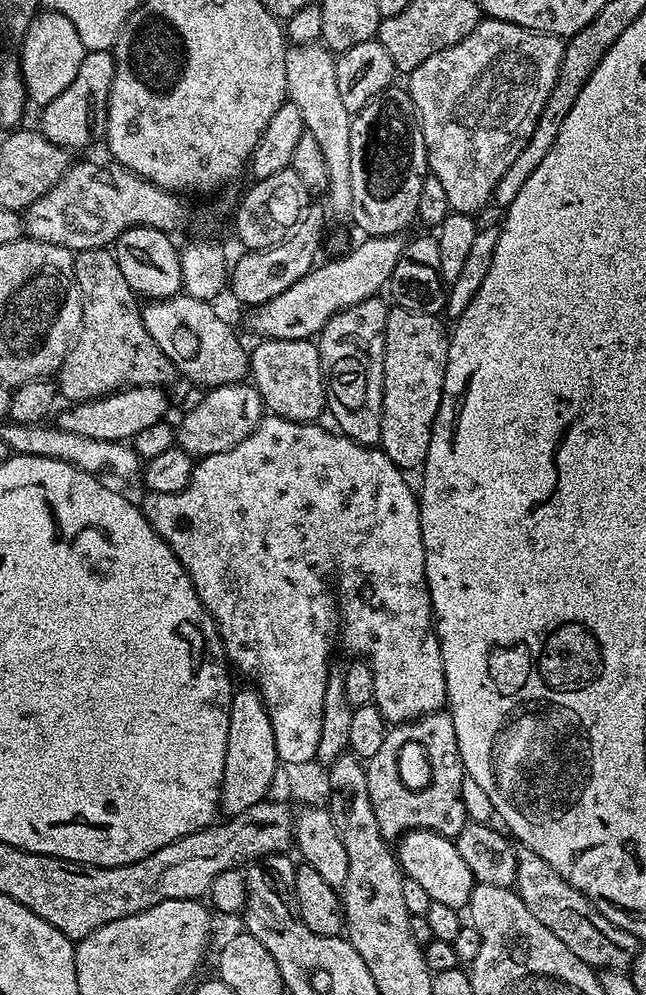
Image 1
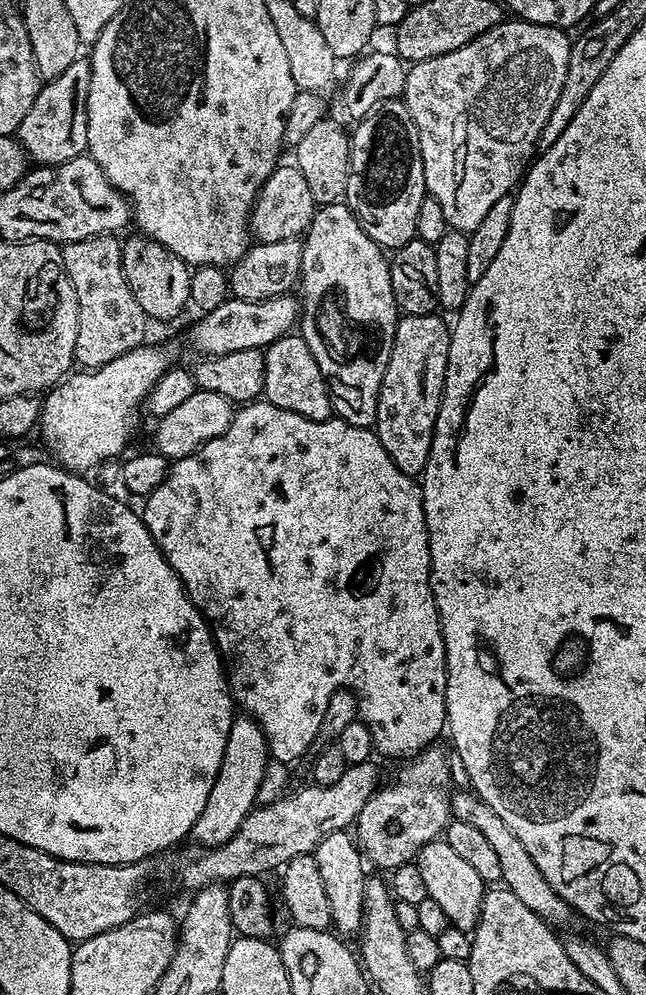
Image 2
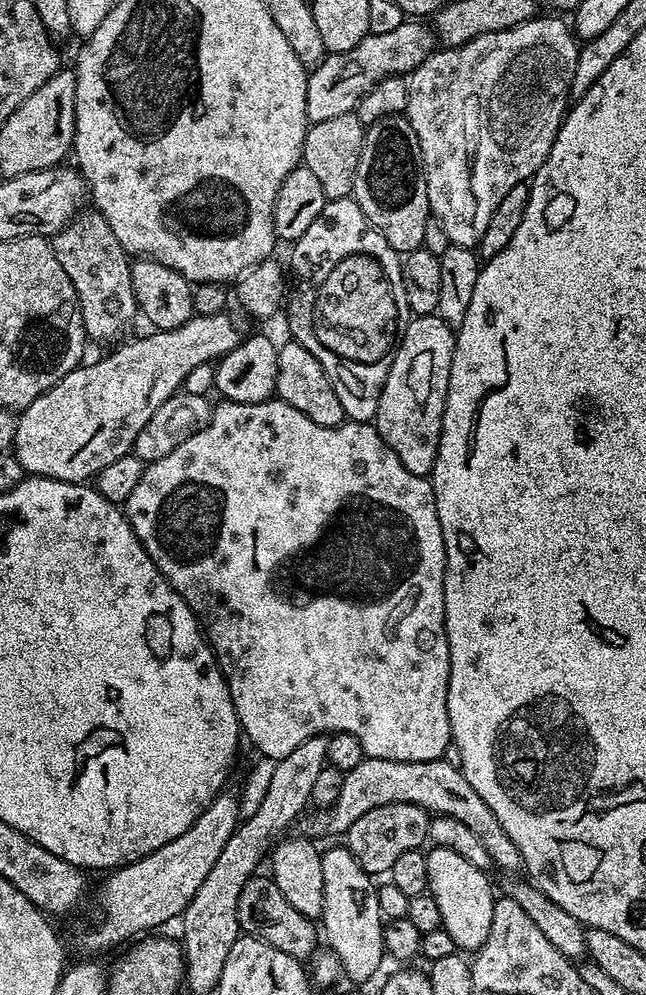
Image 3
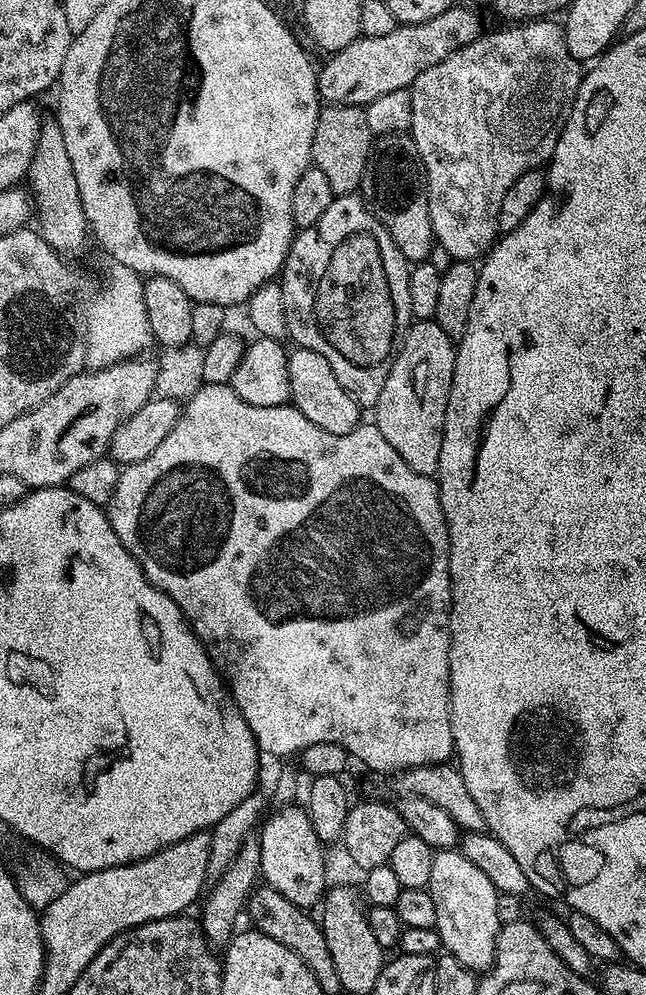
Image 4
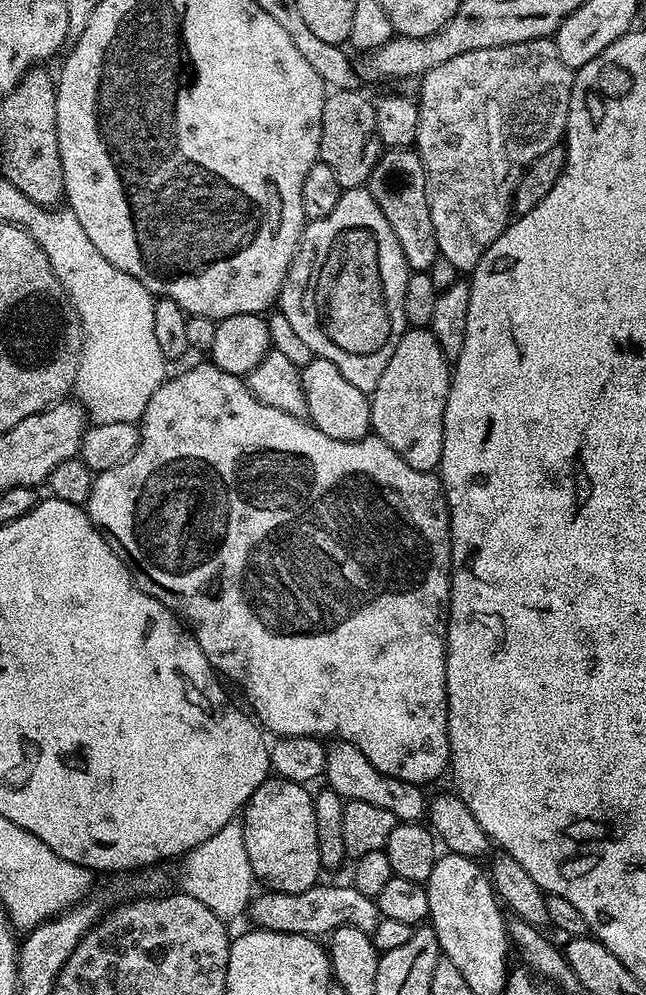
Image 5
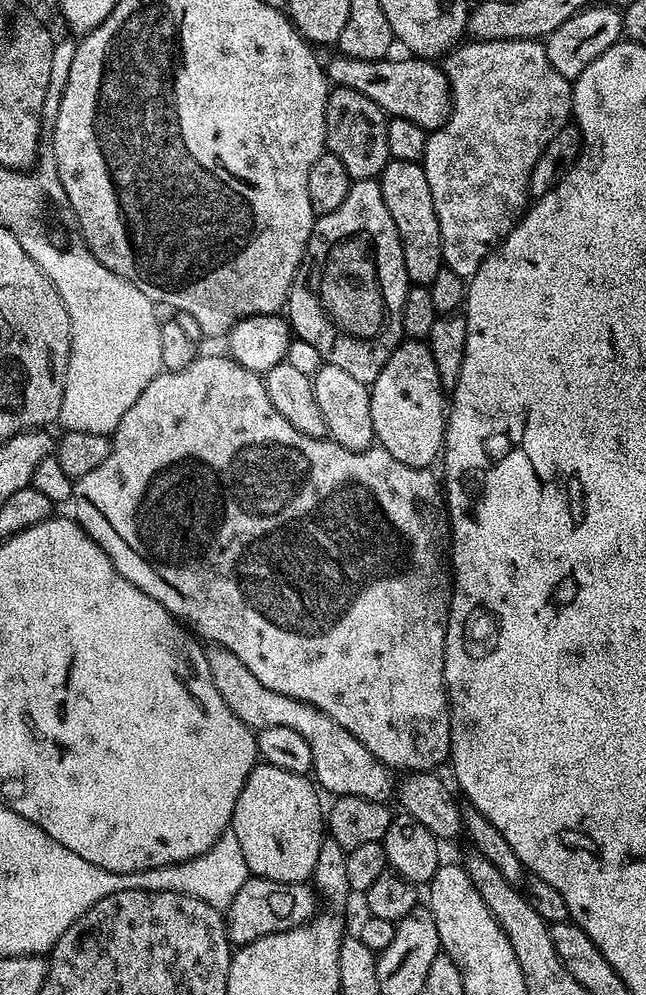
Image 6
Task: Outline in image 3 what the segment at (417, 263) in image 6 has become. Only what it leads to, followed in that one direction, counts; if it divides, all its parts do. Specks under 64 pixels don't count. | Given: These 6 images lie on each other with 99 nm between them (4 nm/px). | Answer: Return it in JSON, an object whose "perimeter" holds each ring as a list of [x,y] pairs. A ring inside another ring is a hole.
{"perimeter":[[[407,115],[387,116],[365,127],[352,196],[362,214],[366,214],[368,221],[396,252],[407,254],[424,246],[426,222],[430,218],[428,191],[418,134],[414,134],[414,126],[410,126]]]}

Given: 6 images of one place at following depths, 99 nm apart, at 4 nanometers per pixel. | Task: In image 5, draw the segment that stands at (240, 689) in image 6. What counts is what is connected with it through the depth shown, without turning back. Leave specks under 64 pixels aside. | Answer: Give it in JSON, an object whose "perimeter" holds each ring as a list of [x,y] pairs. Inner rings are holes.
{"perimeter":[[[336,740],[327,745],[328,765],[324,767],[323,779],[327,787],[334,789],[345,802],[357,800],[358,802],[370,802],[370,806],[379,806],[381,810],[390,810],[398,822],[414,824],[425,819],[429,801],[424,800],[425,789],[418,784],[402,782],[393,776],[383,776],[366,754],[358,750],[345,740]]]}

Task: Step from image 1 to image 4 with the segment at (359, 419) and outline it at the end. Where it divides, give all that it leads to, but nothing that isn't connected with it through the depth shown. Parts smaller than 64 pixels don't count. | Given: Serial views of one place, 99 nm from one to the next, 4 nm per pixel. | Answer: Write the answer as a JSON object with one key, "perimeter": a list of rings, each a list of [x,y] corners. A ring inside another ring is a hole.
{"perimeter":[[[359,195],[333,198],[326,214],[309,228],[295,233],[288,257],[284,259],[278,283],[286,302],[288,334],[299,347],[314,350],[330,362],[330,370],[338,374],[338,382],[361,406],[374,406],[386,386],[392,357],[414,317],[410,310],[408,285],[409,261],[394,246],[388,231],[381,226],[371,208]]]}

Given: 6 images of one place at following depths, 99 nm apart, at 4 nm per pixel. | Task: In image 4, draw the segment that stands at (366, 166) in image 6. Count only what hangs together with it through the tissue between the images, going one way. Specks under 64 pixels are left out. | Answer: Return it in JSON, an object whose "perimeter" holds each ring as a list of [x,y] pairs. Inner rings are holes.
{"perimeter":[[[341,102],[321,107],[314,130],[312,164],[326,174],[333,197],[350,196],[359,189],[368,160],[372,157],[373,143],[374,137],[361,105]]]}

